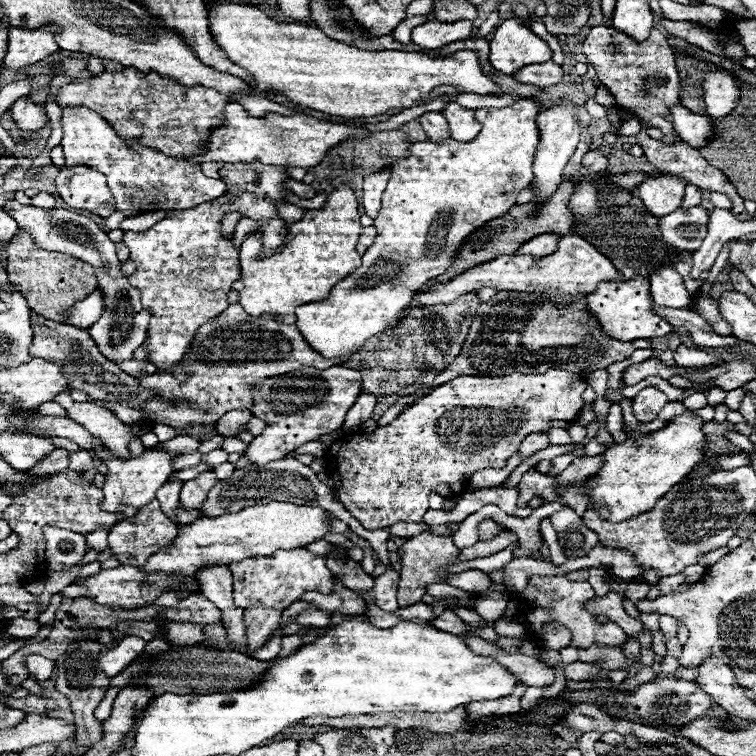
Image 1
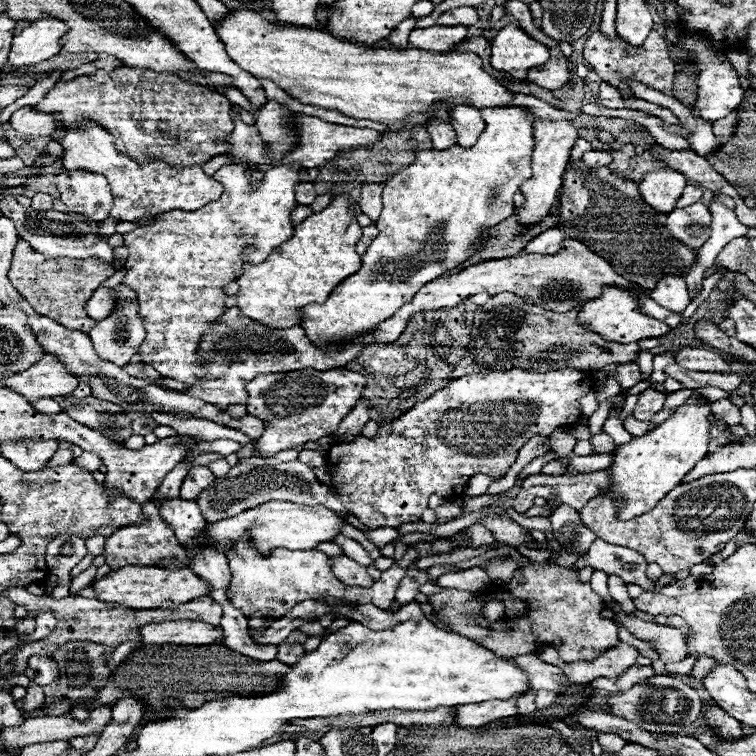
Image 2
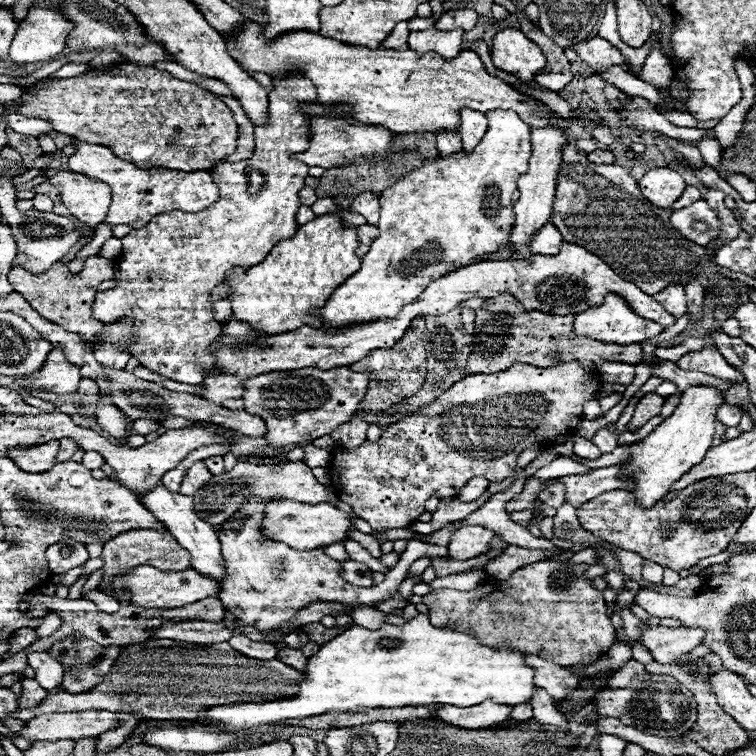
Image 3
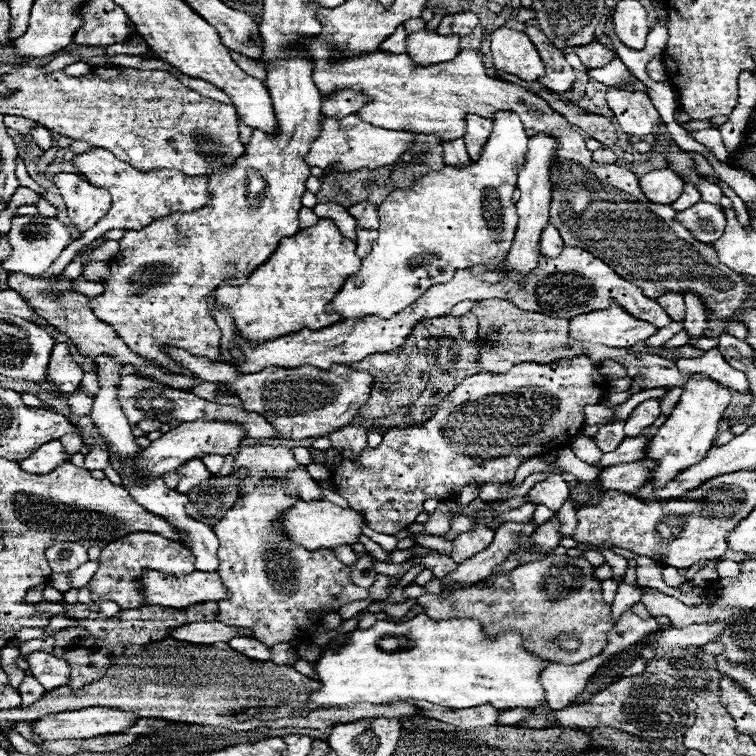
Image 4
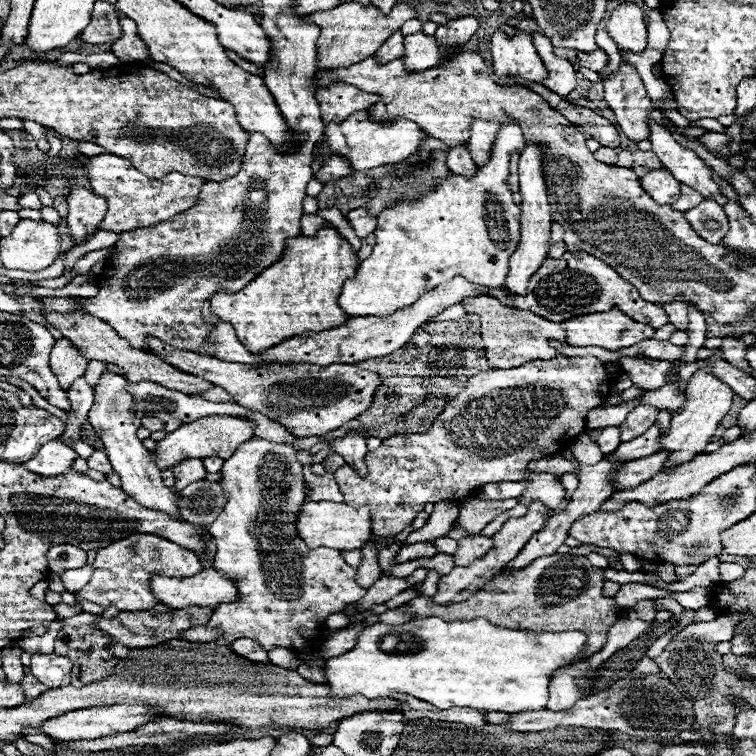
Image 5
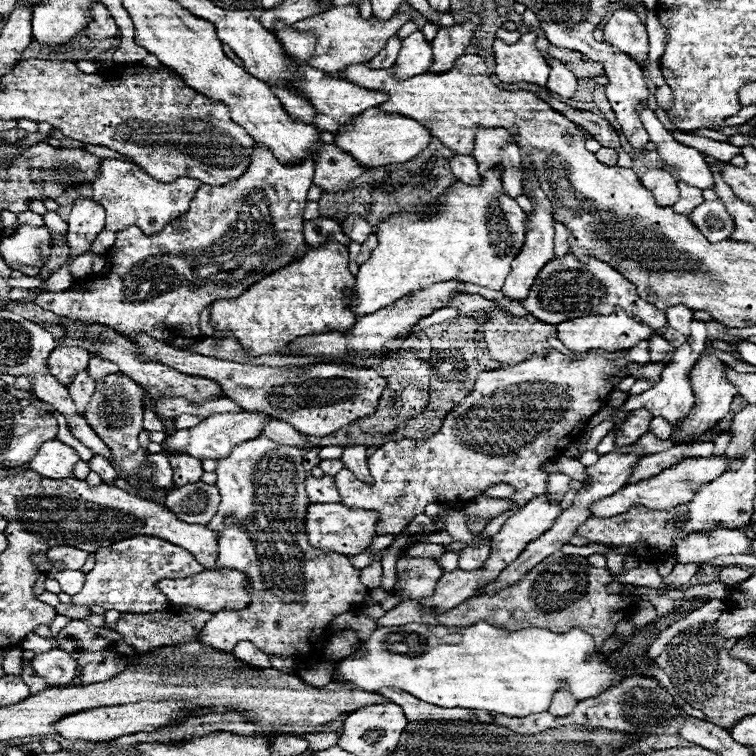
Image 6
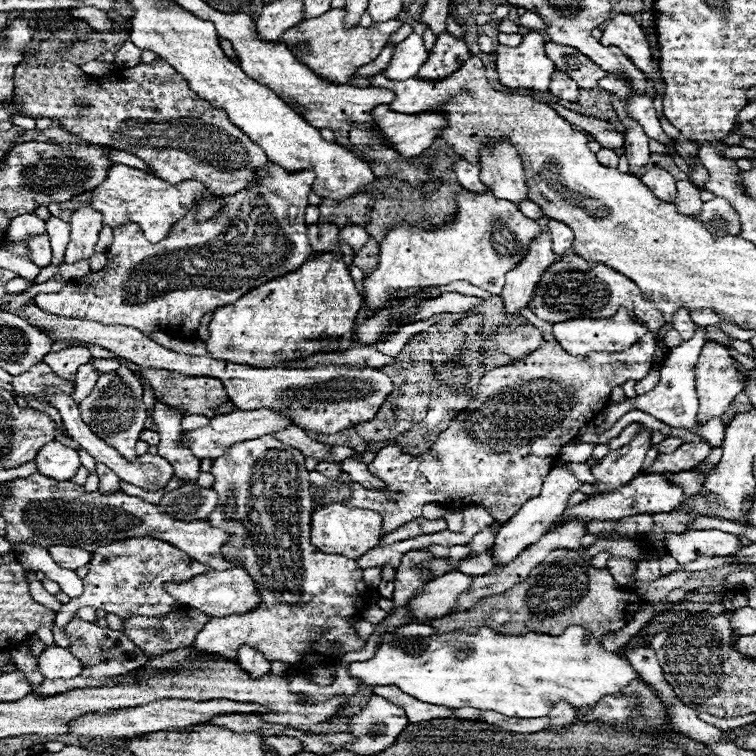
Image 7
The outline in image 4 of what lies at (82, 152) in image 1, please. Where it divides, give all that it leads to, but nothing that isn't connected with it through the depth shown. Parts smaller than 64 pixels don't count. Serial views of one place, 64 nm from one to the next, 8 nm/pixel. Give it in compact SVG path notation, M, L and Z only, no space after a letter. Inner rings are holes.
M96 148L92 152L86 152L86 154L78 154L74 158L74 166L86 176L86 180L98 188L106 188L112 196L112 208L108 210L108 214L98 220L98 224L94 224L94 228L86 230L78 240L74 240L56 260L54 264L48 268L46 274L40 274L40 278L50 278L50 276L56 276L56 274L62 274L64 268L68 266L68 262L76 256L76 252L94 242L96 238L100 238L104 232L108 230L140 230L142 226L158 220L158 218L164 218L164 216L170 216L172 212L190 212L190 210L198 210L202 208L210 196L206 192L206 184L208 184L208 178L206 176L186 176L178 170L160 170L160 172L152 172L152 174L144 174L144 172L138 172L136 168L132 168L128 162L122 162L118 160L114 154L110 154L108 150L104 148Z

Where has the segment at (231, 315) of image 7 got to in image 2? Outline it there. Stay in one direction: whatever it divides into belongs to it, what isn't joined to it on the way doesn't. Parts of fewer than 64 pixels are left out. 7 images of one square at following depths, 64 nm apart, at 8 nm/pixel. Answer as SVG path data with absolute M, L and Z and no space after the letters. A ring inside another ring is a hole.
M348 196L334 198L326 210L298 224L294 236L280 244L262 264L246 264L242 268L242 274L236 278L240 286L236 306L242 316L268 328L300 326L300 308L312 302L322 304L342 280L360 270L360 254L356 254L360 232L362 228L354 218Z

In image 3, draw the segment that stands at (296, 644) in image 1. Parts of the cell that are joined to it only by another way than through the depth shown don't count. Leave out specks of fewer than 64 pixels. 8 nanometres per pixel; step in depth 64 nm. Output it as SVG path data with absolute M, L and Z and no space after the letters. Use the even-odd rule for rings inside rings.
M286 646L286 648L282 650L280 660L282 660L284 664L290 664L292 668L296 668L296 670L300 670L300 672L306 672L308 658L306 658L306 656L302 656L302 652L300 652L300 650L294 650L294 648L288 648L288 646Z

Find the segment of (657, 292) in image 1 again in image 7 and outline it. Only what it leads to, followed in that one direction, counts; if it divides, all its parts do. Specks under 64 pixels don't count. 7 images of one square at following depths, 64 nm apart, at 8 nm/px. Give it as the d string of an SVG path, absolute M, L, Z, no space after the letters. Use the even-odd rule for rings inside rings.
M686 308L676 310L676 314L674 314L674 330L678 330L684 340L690 340L694 336L696 324L690 320L690 314L688 314Z

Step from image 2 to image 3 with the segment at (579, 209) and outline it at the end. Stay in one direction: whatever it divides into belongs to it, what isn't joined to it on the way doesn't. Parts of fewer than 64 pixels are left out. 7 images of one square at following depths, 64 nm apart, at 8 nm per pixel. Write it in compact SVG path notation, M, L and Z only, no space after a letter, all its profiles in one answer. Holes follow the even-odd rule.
M570 130L564 134L566 144L562 148L562 166L556 180L558 184L550 222L560 230L566 242L594 252L598 258L606 260L614 272L650 296L666 288L666 284L686 286L690 280L700 280L704 292L716 296L720 302L718 306L738 304L740 290L732 286L730 278L720 274L722 268L714 262L714 256L706 252L706 246L690 242L676 228L672 234L670 208L658 208L650 204L640 194L638 182L626 168L616 164L588 162L586 152L578 148L578 138L570 134Z

